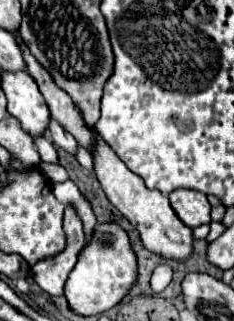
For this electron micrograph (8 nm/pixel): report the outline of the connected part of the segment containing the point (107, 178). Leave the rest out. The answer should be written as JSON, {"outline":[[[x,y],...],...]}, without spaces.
{"outline":[[[88,126],[94,134],[94,172],[96,178],[104,190],[104,194],[108,196],[108,200],[130,220],[130,224],[140,232],[142,244],[144,248],[148,248],[150,252],[156,252],[164,258],[188,258],[192,252],[192,230],[176,216],[176,212],[170,206],[168,196],[160,194],[158,190],[148,190],[142,182],[140,176],[132,174],[124,162],[120,162],[120,158],[116,156],[116,152],[104,142],[104,138],[100,138],[98,130],[94,130],[92,126]]]}

